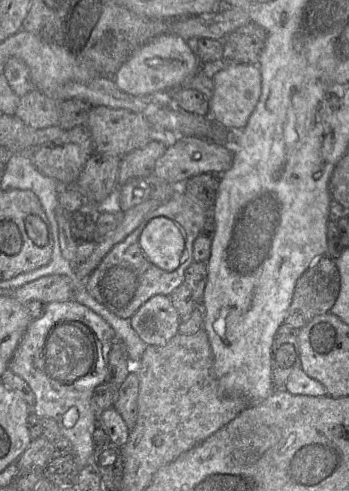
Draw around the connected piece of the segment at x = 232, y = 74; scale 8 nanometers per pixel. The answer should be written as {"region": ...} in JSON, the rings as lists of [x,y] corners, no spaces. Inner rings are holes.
{"region":[[[230,64],[213,76],[214,90],[209,100],[209,116],[229,130],[244,128],[261,95],[261,73],[253,64]]]}

